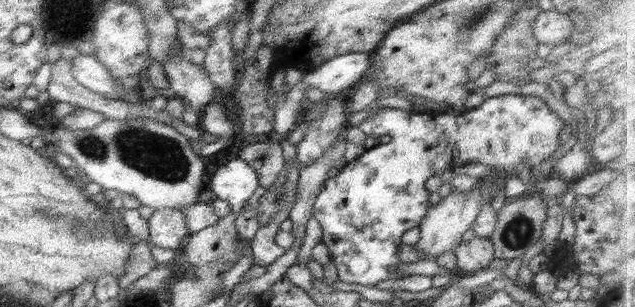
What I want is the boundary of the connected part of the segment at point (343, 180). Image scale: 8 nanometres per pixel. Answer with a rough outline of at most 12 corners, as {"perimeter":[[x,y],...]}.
{"perimeter":[[545,100],[463,113],[385,107],[391,141],[327,178],[313,204],[338,280],[397,272],[434,173],[517,175],[556,153]]}

